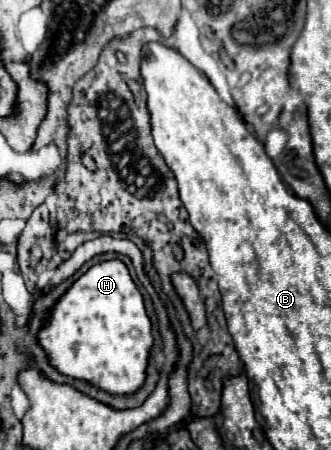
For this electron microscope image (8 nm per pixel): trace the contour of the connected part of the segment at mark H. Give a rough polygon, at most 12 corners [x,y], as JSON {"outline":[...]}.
{"outline":[[95,263],[37,333],[49,363],[113,395],[147,379],[145,299]]}

